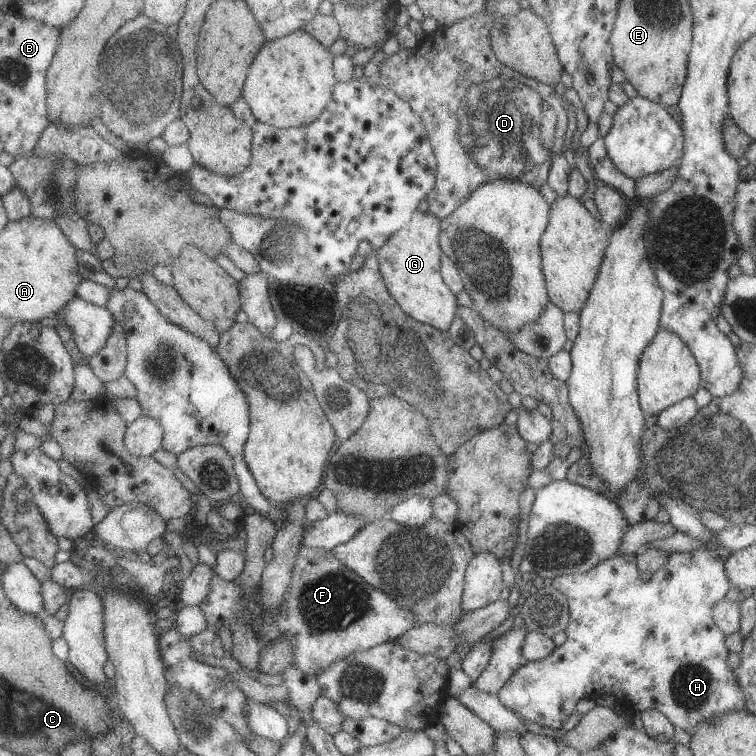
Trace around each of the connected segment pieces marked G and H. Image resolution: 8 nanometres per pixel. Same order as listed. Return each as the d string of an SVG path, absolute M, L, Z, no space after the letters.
M416 210L413 220L409 221L399 232L396 232L387 243L378 251L380 269L388 285L389 292L393 298L401 305L401 308L409 316L422 323L433 325L435 328L447 332L450 330L453 321L457 318L457 296L449 288L444 276L442 275L442 256L445 254L439 242L441 234L441 219L429 211L421 212Z
M713 548L669 554L666 563L652 573L647 582L638 576L635 556L621 554L602 560L583 574L554 578L553 585L568 603L566 639L547 658L520 666L499 691L501 702L525 720L561 729L561 724L575 712L575 704L580 698L595 699L609 694L632 713L658 710L673 726L688 733L699 723L708 723L717 715L745 709L741 689L725 664L729 652L723 643L726 635L711 618L713 604L725 596L730 586L724 562Z

